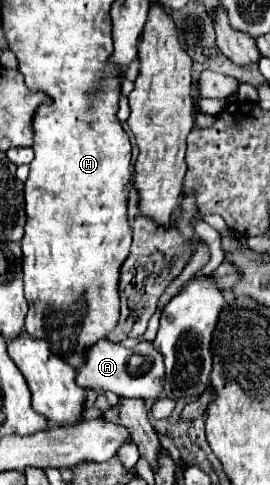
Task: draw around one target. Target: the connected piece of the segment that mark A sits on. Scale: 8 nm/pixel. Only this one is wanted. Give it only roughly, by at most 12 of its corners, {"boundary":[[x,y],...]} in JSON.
{"boundary":[[108,339],[86,353],[76,383],[98,393],[158,399],[162,353]]}

